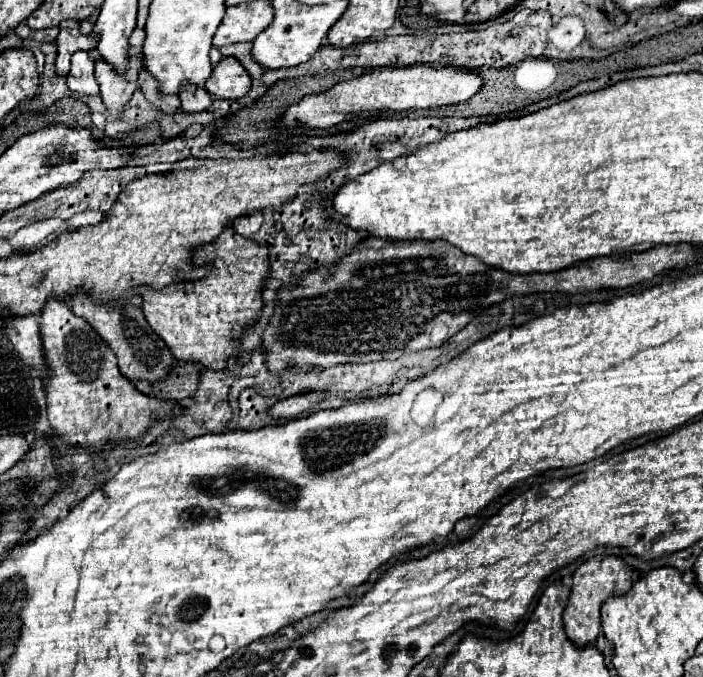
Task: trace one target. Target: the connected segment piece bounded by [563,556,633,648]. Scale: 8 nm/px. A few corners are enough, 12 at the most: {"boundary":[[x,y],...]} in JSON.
{"boundary":[[595,556],[573,574],[563,614],[581,648],[601,634],[599,610],[633,586],[617,556]]}

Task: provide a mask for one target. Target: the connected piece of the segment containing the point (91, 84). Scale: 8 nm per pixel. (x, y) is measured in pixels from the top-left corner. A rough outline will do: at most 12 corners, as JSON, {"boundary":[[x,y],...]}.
{"boundary":[[75,52],[67,84],[79,94],[99,94],[95,60]]}

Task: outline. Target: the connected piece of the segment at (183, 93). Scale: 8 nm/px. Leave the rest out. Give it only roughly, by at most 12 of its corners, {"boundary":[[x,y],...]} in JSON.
{"boundary":[[183,82],[179,90],[185,112],[201,112],[213,104],[203,86]]}

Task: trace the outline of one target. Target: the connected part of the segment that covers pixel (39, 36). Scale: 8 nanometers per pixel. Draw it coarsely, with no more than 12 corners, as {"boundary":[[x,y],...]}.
{"boundary":[[59,28],[31,30],[31,38],[39,42],[53,42]]}

